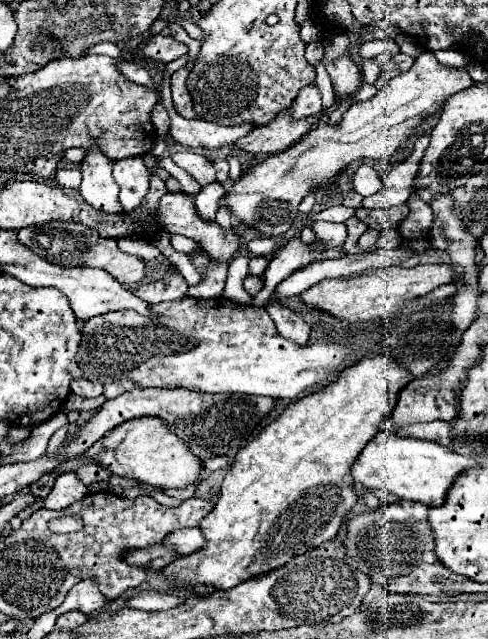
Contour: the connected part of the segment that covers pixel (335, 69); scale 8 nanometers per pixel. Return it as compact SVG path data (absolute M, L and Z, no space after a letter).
M343 55L341 59L327 63L327 73L331 75L337 103L347 97L353 97L361 87L361 71L349 55Z

